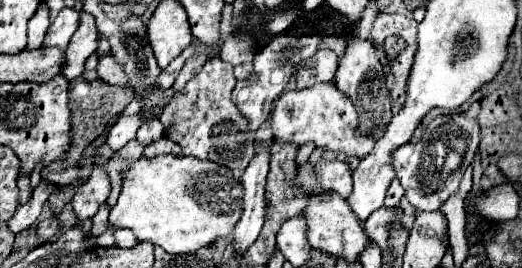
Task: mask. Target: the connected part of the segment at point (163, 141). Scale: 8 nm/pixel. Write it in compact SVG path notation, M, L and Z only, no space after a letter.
M161 137L161 139L157 139L157 141L153 141L153 143L149 143L147 147L145 147L145 151L143 151L143 155L145 157L155 157L155 155L161 155L161 153L171 153L171 155L179 155L181 153L181 145L179 143L175 143L173 139L169 139L169 137Z

